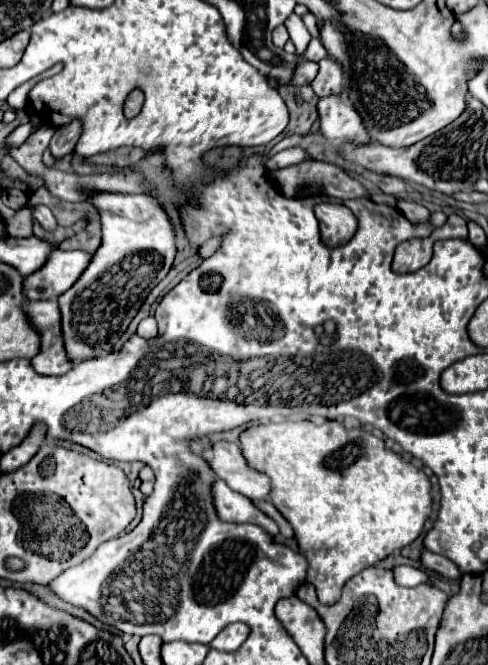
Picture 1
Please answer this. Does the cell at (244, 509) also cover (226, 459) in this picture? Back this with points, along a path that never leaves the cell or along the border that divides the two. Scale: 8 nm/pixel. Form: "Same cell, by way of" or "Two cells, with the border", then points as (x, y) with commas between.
Two cells, with the border (215, 477), (221, 478), (233, 491), (243, 494), (252, 501)

